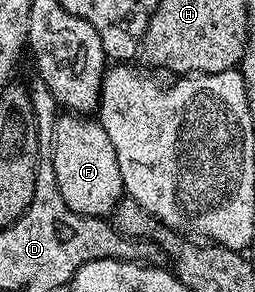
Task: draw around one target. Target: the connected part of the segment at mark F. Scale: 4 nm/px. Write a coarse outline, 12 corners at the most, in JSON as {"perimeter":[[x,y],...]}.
{"perimeter":[[100,119],[53,124],[63,202],[108,217],[123,199],[119,158]]}

